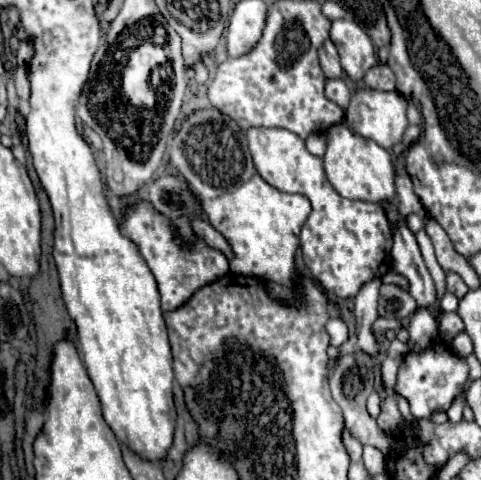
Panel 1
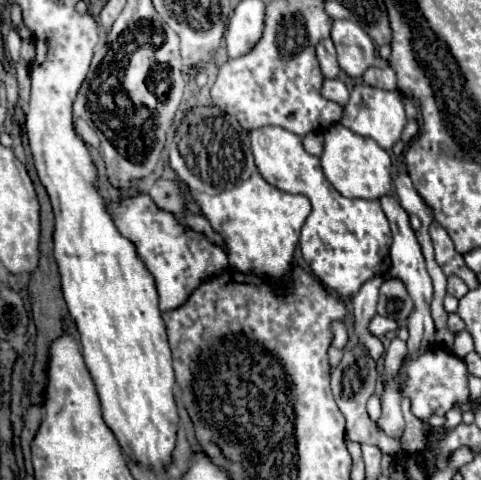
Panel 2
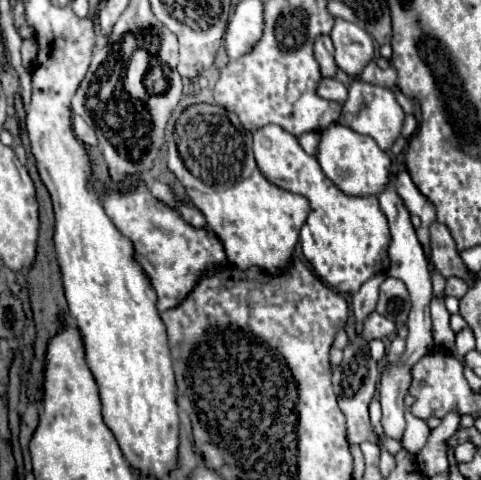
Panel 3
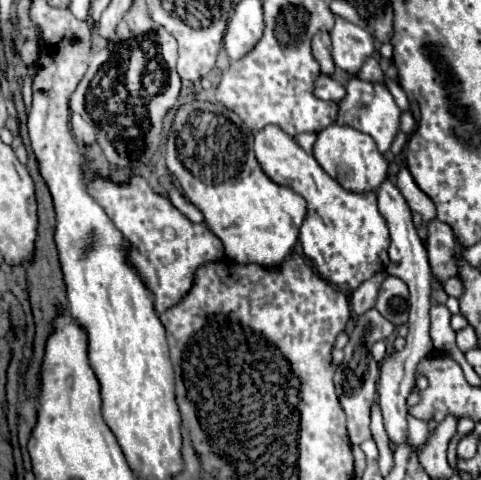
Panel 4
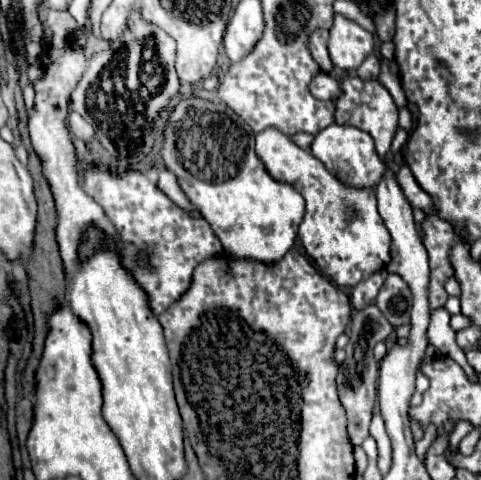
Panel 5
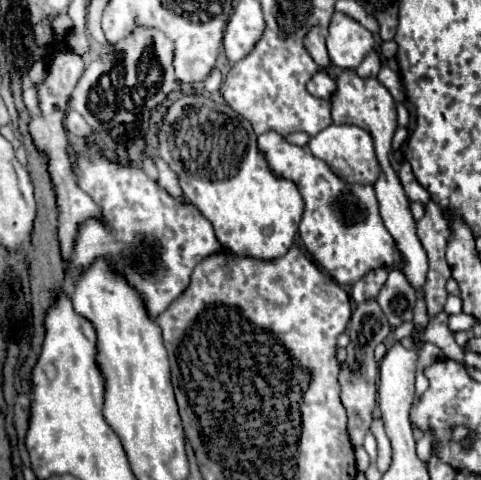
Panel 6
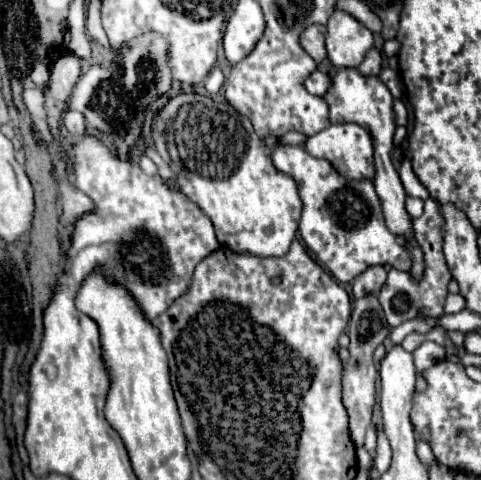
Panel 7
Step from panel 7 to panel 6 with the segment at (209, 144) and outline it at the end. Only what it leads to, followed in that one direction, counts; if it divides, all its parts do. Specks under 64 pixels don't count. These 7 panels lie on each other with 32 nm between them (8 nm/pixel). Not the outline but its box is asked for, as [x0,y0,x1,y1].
[158,94,304,260]

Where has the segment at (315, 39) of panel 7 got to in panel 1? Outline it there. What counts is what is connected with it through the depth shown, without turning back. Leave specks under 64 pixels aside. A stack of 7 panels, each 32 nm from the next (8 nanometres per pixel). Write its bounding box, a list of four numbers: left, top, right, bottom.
[318,39,342,78]

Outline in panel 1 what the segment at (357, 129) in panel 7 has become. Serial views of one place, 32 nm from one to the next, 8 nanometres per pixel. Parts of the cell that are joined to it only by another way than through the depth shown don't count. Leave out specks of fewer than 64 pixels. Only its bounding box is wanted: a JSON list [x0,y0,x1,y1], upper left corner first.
[322,124,396,202]

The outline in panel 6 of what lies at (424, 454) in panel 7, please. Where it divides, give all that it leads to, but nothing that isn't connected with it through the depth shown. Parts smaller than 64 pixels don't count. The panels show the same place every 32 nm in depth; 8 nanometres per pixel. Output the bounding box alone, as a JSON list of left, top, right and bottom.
[416,430,432,462]

